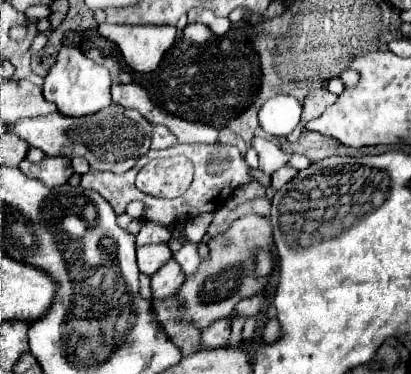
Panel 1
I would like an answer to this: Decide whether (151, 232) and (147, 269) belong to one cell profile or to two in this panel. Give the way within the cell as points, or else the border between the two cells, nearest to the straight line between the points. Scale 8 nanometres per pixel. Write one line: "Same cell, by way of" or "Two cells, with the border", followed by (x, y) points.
Two cells, with the border (137, 248), (149, 244), (168, 244)

